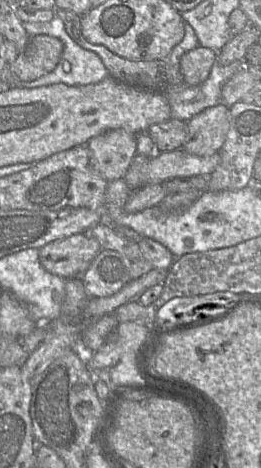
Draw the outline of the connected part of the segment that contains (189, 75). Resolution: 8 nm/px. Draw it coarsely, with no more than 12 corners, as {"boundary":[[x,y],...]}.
{"boundary":[[198,46],[180,60],[189,86],[207,80],[217,59],[216,51]]}

